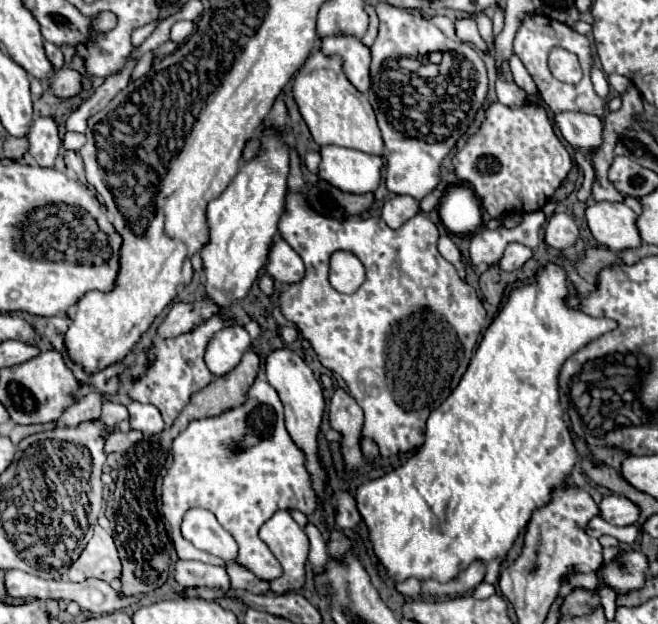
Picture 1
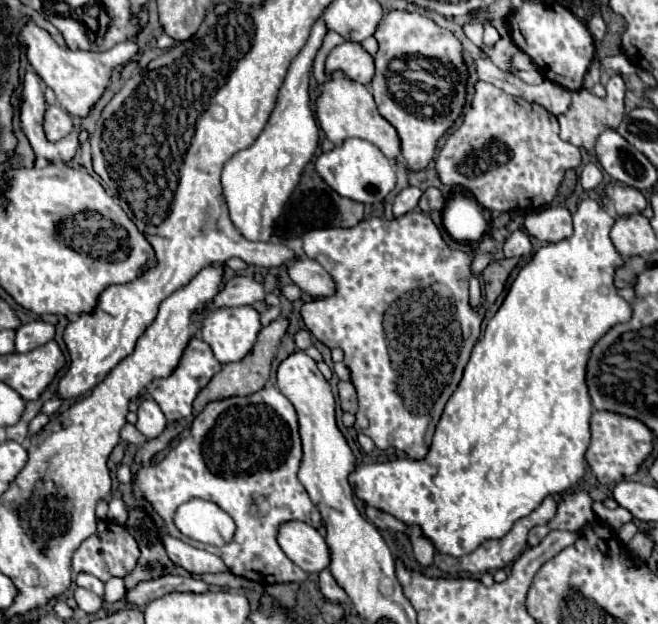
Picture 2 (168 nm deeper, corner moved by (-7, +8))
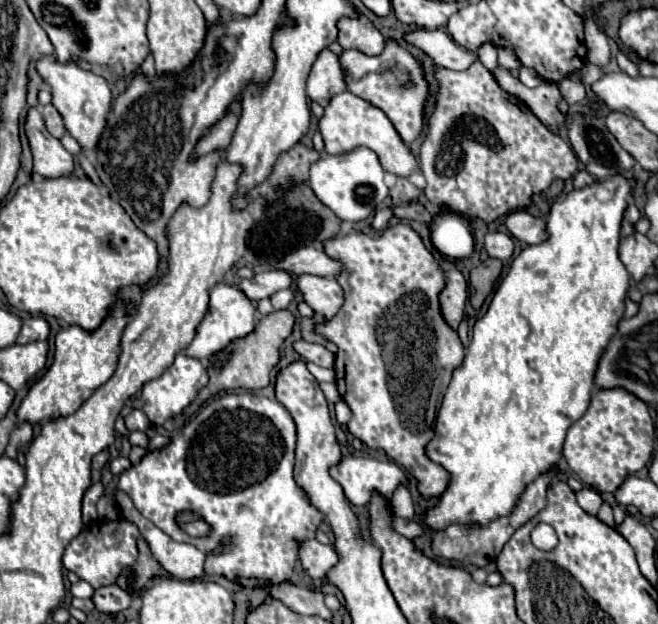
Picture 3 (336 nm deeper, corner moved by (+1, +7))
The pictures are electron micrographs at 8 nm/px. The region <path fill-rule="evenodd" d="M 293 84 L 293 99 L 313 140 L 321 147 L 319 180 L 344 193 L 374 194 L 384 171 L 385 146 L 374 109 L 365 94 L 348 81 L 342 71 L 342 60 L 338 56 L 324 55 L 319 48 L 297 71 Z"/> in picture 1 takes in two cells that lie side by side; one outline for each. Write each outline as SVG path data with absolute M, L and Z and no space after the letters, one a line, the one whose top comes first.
M320 48L312 52L295 74L293 84L293 99L318 146L339 145L370 155L385 156L374 109L365 94L348 81L338 56L326 56Z
M328 145L321 147L317 176L344 193L365 195L378 189L384 171L384 157L356 149Z

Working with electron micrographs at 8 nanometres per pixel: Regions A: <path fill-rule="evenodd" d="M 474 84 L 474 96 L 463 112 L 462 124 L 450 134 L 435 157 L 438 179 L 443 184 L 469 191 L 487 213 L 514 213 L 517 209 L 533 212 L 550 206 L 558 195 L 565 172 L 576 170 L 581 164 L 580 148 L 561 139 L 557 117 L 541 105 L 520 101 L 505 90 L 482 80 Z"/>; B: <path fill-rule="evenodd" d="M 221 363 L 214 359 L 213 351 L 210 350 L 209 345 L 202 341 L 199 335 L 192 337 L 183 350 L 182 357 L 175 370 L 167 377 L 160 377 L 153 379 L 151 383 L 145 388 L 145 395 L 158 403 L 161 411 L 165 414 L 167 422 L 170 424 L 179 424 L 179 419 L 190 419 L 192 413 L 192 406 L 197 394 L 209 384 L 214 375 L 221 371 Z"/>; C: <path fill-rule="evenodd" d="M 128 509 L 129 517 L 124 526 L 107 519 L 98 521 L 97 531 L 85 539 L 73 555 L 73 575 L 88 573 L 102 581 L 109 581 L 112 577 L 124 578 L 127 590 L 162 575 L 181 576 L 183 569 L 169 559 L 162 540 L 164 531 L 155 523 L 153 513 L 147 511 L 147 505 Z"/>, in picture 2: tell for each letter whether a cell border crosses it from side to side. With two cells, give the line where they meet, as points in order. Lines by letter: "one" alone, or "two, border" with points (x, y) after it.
A: one
B: one
C: two, border (124, 526), (134, 538), (139, 550), (135, 565), (124, 578)

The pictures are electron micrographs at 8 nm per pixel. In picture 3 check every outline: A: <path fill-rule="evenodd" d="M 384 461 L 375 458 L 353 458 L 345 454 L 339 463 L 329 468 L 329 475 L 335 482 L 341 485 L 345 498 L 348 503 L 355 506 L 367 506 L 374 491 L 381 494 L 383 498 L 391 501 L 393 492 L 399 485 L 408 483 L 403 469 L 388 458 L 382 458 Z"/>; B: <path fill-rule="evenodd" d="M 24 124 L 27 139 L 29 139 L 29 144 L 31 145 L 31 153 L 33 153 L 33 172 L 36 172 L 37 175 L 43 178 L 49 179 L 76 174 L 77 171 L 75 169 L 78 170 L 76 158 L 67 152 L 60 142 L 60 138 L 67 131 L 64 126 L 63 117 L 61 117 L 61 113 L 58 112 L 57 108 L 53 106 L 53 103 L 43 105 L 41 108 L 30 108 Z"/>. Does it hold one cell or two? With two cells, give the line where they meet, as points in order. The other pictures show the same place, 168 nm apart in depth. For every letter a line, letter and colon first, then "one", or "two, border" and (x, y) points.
A: one
B: two, border (40, 108), (41, 117), (46, 129), (59, 139)

